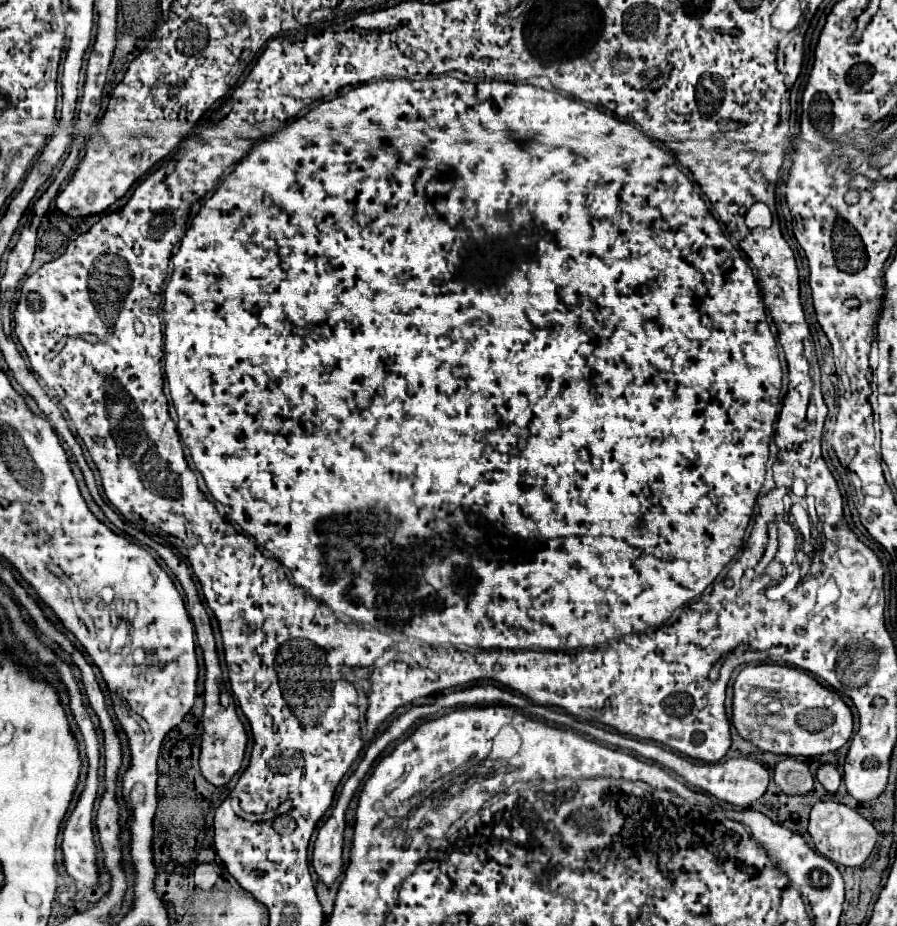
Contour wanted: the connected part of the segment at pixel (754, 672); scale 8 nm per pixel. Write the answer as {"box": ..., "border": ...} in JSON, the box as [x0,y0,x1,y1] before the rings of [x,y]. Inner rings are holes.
{"box":[732,664,854,756],"border":[[[786,664],[746,666],[734,682],[732,722],[742,738],[764,752],[818,756],[840,750],[852,736],[854,718],[848,704],[808,672]]]}

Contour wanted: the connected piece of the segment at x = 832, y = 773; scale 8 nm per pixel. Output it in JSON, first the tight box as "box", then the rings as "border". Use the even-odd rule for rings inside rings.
{"box":[814,764,842,794],"border":[[[820,764],[820,766],[816,768],[814,776],[816,776],[816,780],[818,780],[830,794],[834,794],[834,792],[838,790],[840,780],[842,780],[834,764]]]}

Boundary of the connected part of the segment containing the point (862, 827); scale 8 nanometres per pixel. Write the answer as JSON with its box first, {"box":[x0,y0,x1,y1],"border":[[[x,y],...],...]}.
{"box":[808,800,878,866],"border":[[[834,800],[816,802],[812,806],[808,832],[814,840],[816,850],[822,856],[826,856],[828,860],[832,860],[836,864],[844,864],[844,866],[860,866],[870,856],[870,852],[874,850],[874,846],[878,842],[878,832],[870,820],[866,820],[854,808],[850,808],[842,802],[834,802]]]}

